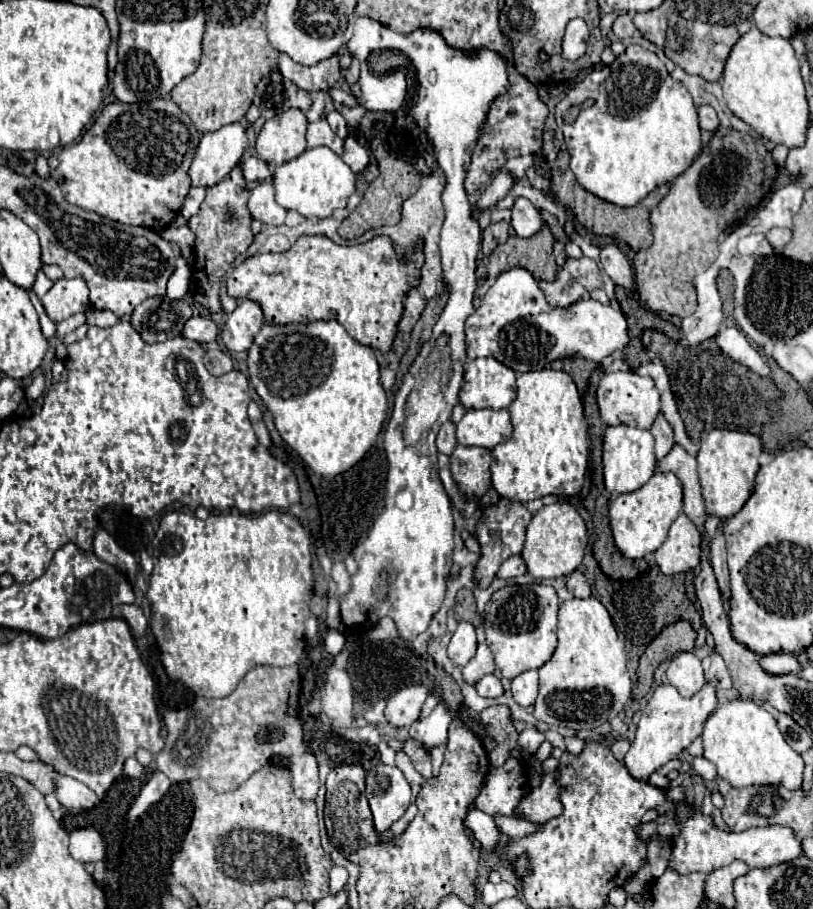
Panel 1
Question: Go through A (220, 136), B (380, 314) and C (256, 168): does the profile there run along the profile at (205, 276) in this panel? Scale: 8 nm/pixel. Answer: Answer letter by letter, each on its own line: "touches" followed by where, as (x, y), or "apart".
A: touches (224, 177)
B: touches (229, 271)
C: touches (242, 174)

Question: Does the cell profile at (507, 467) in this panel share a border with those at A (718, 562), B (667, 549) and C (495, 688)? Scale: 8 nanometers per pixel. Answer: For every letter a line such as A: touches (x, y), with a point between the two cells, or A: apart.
A: apart
B: apart
C: apart

